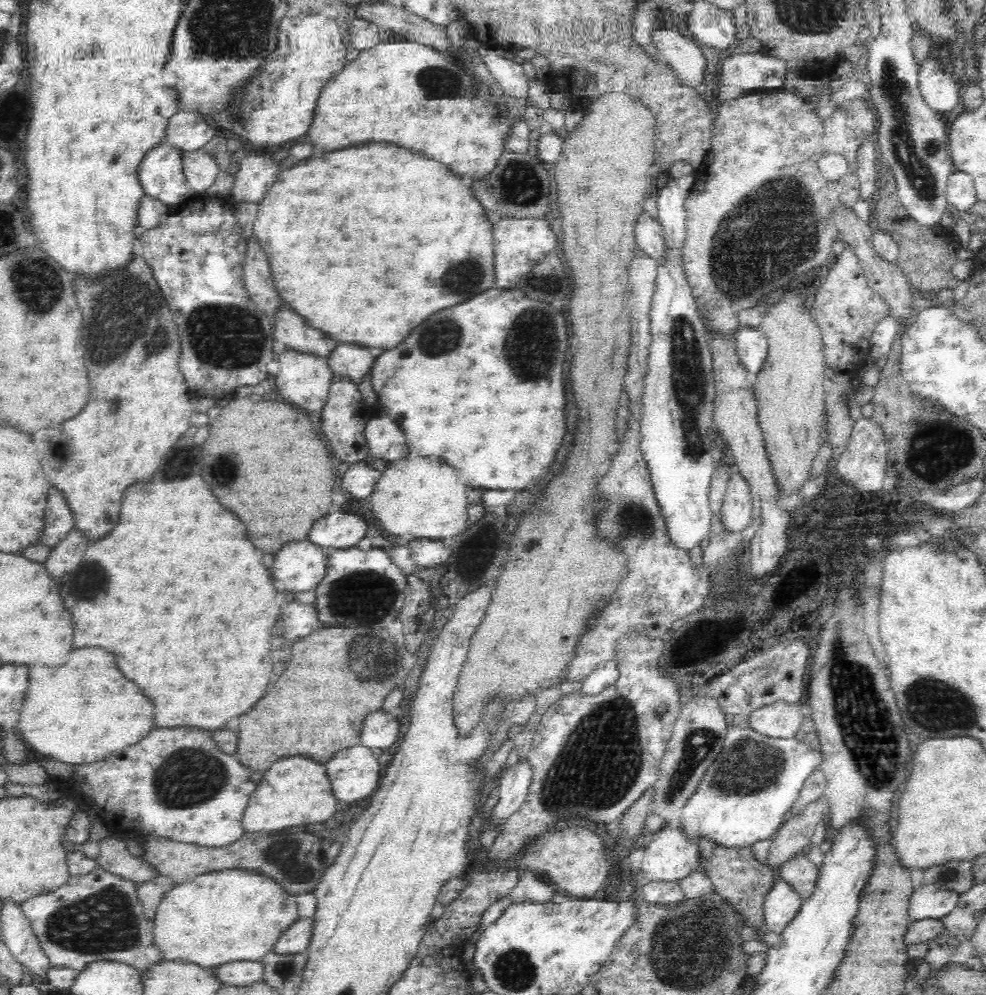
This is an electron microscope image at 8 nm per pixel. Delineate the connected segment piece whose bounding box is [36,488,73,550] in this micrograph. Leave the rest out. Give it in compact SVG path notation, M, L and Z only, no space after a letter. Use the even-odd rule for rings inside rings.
M50 488L50 498L46 506L46 516L43 529L36 543L46 548L56 548L56 545L73 529L73 516L69 506L64 502L62 494L55 488Z

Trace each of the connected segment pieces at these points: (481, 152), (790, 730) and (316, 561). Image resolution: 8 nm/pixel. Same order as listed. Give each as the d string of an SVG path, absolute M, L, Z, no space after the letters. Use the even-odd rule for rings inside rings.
M378 44L372 50L364 50L348 64L338 76L322 87L316 116L310 128L308 142L334 152L348 146L386 142L410 152L422 152L422 156L440 162L456 176L468 176L470 185L488 180L498 166L500 156L506 150L516 126L524 122L524 110L528 98L504 95L500 86L490 88L484 80L461 61L439 53L432 47L414 44Z
M774 702L753 710L747 718L752 731L770 739L794 737L801 725L801 712L805 705Z
M298 540L298 542L288 542L284 544L276 554L274 554L274 562L268 566L270 574L274 580L282 582L286 588L280 588L283 590L289 590L290 592L304 592L304 590L315 590L316 584L325 573L326 566L326 552L322 552L316 544L308 542L308 540Z

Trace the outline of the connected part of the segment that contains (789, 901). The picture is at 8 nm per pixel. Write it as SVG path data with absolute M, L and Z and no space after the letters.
M777 879L763 906L767 933L780 934L798 914L802 901L794 889Z

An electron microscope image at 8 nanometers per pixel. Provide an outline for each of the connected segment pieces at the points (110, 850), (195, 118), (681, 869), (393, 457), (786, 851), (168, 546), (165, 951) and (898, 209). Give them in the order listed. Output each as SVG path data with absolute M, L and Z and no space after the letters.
M110 836L100 840L100 852L102 852L102 854L96 858L97 864L100 864L100 866L120 876L124 880L133 881L135 884L151 881L161 876L160 870L156 869L150 861L144 859L144 857L134 858L134 856L128 852L129 847L127 846L126 848L126 846L127 844L124 844L122 840L116 840L116 838Z
M181 109L170 119L166 143L183 154L188 154L203 150L216 135L200 112Z
M666 826L644 850L641 870L647 883L682 883L701 870L699 845L688 841L680 826Z
M380 413L365 427L365 437L370 455L392 464L408 458L408 446L400 428Z
M822 796L810 804L801 816L792 818L781 825L780 830L773 838L768 856L763 862L772 874L776 875L775 870L781 863L808 849L811 844L810 838L816 832L816 824L822 818L827 821L828 813L829 799Z
M178 442L172 450L170 450L170 456L174 456L171 460L167 460L165 465L162 465L154 472L151 482L148 484L138 484L138 486L134 486L134 488L128 488L126 490L126 496L122 498L122 512L120 512L120 522L118 522L118 526L114 528L114 532L106 538L106 540L102 540L102 542L98 542L98 544L94 543L89 545L85 550L86 556L83 556L84 560L92 560L92 562L98 562L102 568L104 568L104 572L106 572L106 578L108 578L108 586L106 586L106 590L102 592L102 594L98 594L90 604L88 604L88 608L92 610L92 612L82 612L82 610L78 610L80 606L78 606L78 602L74 604L74 608L70 610L72 612L72 616L70 616L70 620L72 620L72 646L74 648L82 648L82 646L102 646L102 648L106 648L106 650L114 650L114 654L118 654L118 656L114 656L116 658L116 666L118 666L118 670L122 672L122 676L126 676L126 680L130 680L130 682L134 682L136 686L140 686L140 692L142 692L142 696L146 696L146 698L150 698L150 702L154 704L154 726L160 726L160 728L176 728L176 726L186 726L186 728L200 728L204 733L208 733L210 730L211 734L216 733L216 730L222 730L230 720L234 720L234 718L240 718L240 716L246 716L250 710L252 710L252 706L256 706L260 700L262 700L262 696L266 694L266 688L268 688L268 682L270 682L270 674L272 674L272 662L270 662L270 636L272 636L272 628L274 628L274 624L276 624L276 616L278 616L278 606L276 606L276 590L274 590L274 586L272 586L272 578L270 578L270 574L268 574L268 570L266 570L266 566L264 566L264 562L262 562L262 552L260 550L256 550L254 546L252 546L252 542L248 540L248 536L246 536L246 528L244 528L244 524L232 514L232 512L228 512L228 510L224 510L216 500L214 500L214 496L210 494L210 490L206 488L206 481L201 477L202 466L204 466L203 458L202 458L202 449L200 449L199 444L190 444L190 442Z
M252 870L212 872L177 884L164 893L152 919L155 945L162 952L163 960L199 964L213 970L233 962L261 961L299 918L296 896L284 894L272 878Z
M884 166L879 173L881 183L878 189L878 202L876 216L873 219L873 227L882 228L898 243L899 258L897 266L910 281L911 288L916 294L924 296L935 295L941 290L953 290L958 280L952 275L951 269L955 264L955 257L960 245L955 238L949 239L942 232L923 231L905 212L899 203L895 178L890 170Z

